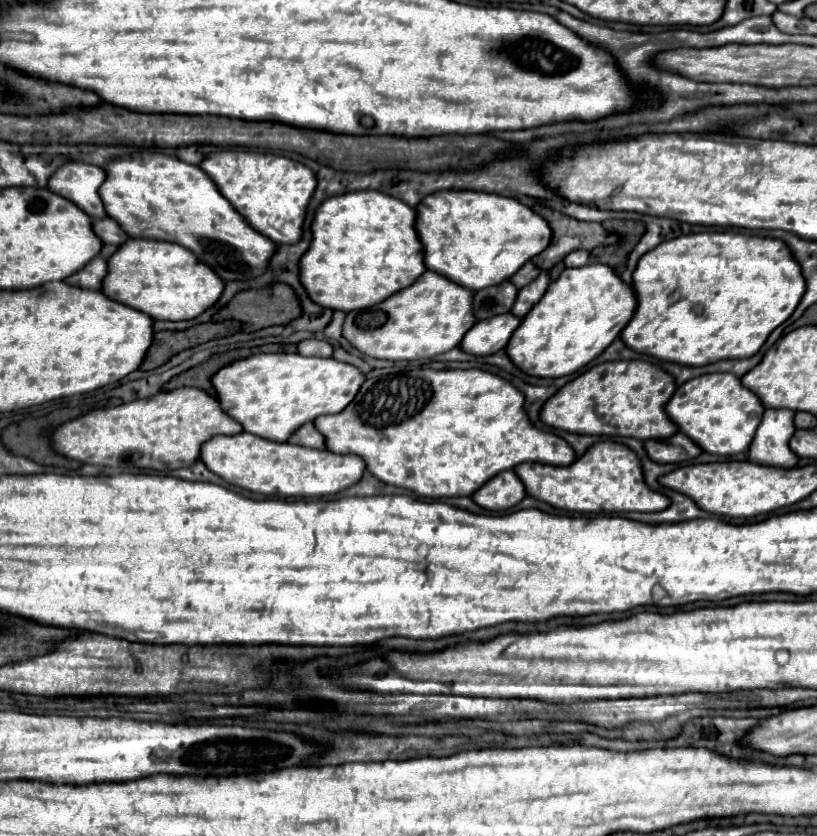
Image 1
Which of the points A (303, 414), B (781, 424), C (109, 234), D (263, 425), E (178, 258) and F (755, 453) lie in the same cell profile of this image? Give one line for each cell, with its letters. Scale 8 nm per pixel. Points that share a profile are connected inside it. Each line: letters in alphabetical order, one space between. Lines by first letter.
A D
B F
C
E

